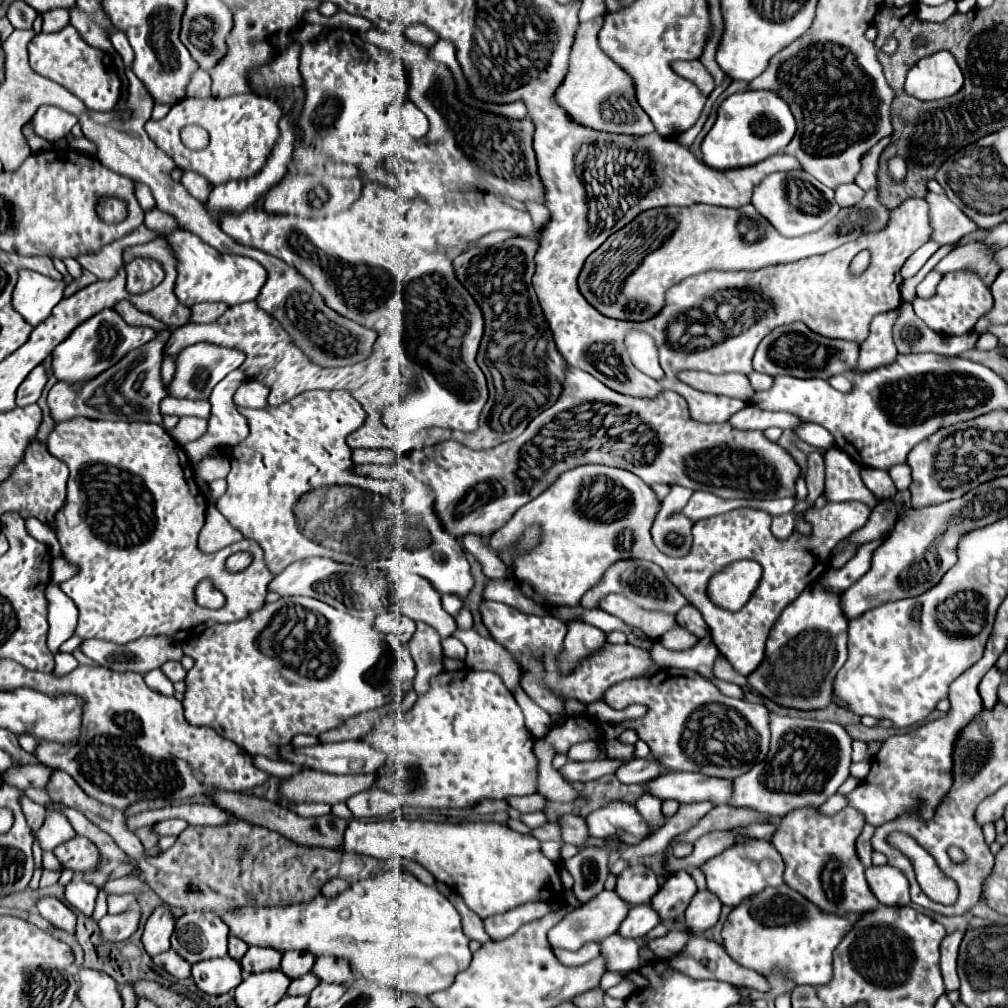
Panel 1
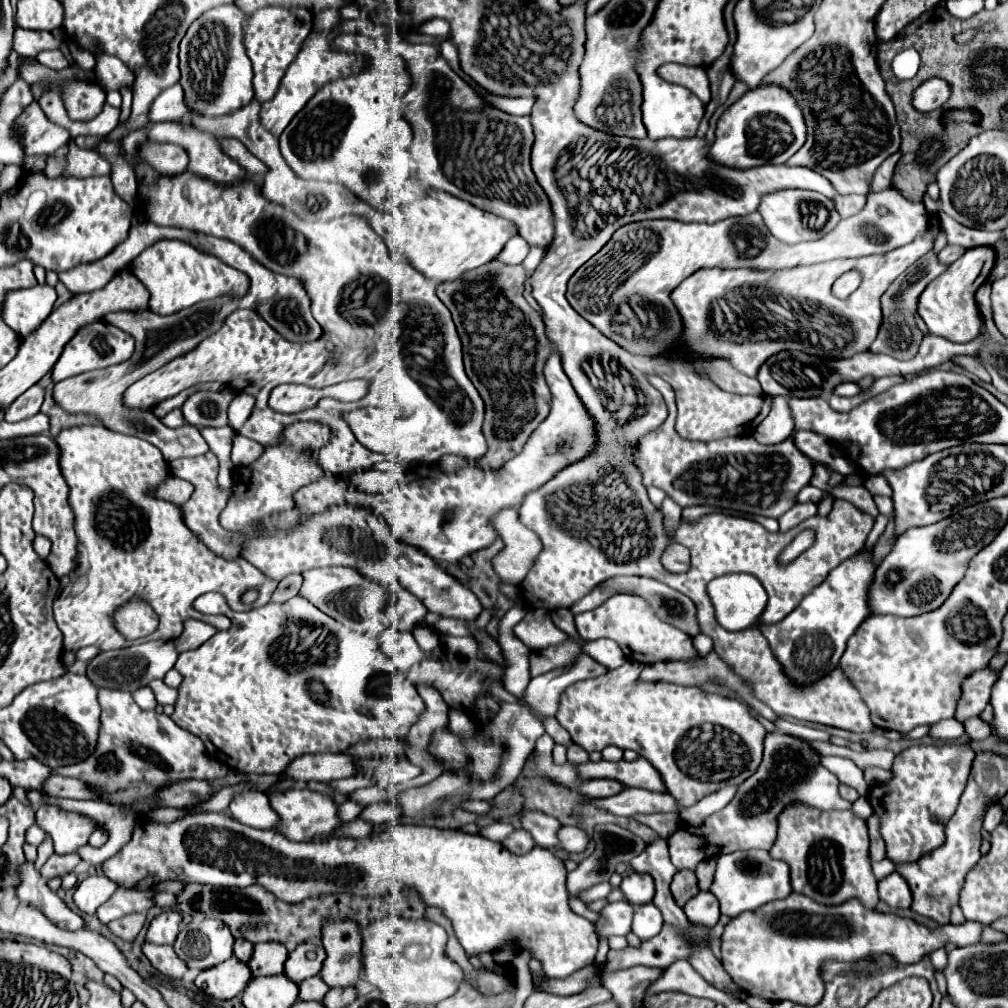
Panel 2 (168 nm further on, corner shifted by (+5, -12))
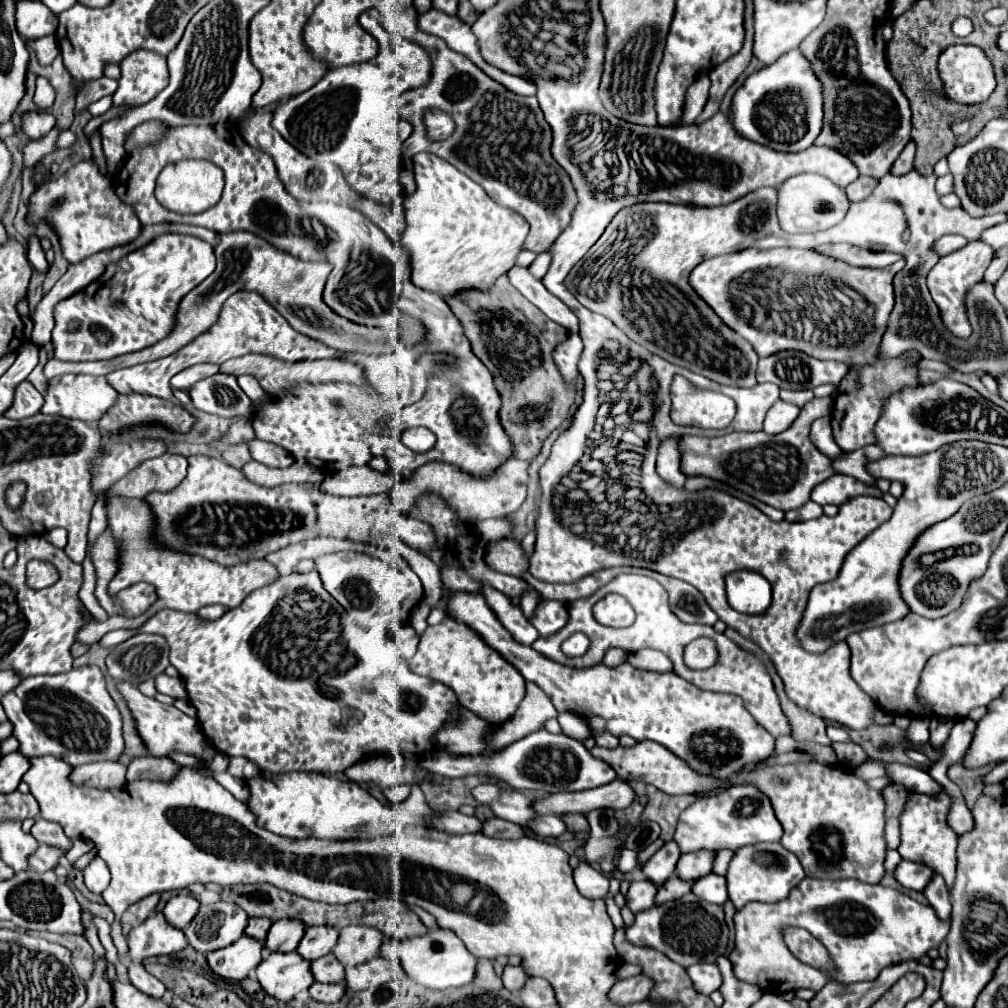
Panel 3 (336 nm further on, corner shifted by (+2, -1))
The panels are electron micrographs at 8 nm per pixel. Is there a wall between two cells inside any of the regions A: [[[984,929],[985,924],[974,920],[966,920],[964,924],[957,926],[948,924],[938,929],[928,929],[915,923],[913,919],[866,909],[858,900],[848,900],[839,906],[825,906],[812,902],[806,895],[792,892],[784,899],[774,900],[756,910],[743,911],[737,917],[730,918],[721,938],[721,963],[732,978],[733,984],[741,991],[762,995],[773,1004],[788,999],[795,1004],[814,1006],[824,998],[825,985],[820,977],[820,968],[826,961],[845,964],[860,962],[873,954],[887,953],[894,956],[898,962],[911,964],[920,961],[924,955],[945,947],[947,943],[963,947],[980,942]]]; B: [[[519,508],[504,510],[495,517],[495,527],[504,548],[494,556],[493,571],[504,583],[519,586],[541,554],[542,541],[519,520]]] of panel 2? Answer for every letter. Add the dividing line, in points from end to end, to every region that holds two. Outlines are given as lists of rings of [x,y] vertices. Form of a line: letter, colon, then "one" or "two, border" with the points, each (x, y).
A: one
B: one

